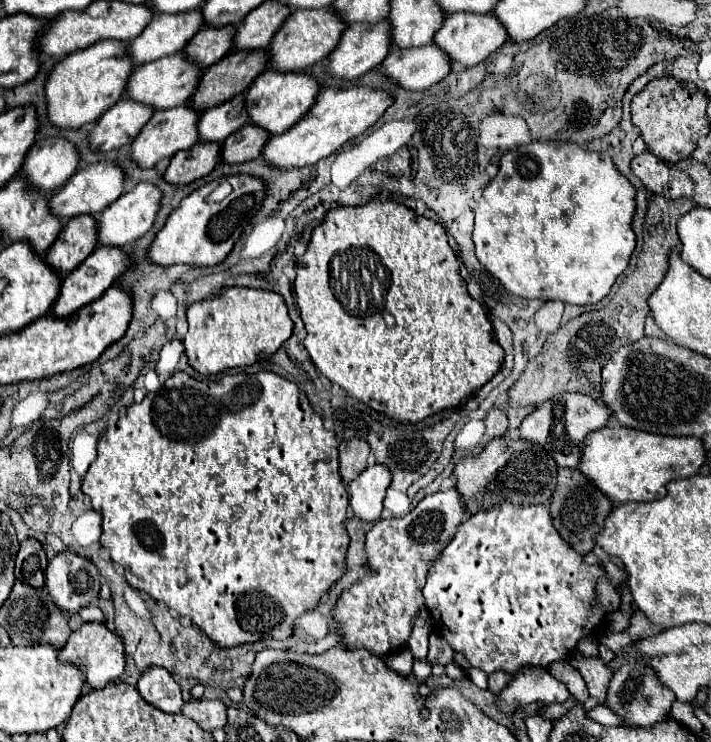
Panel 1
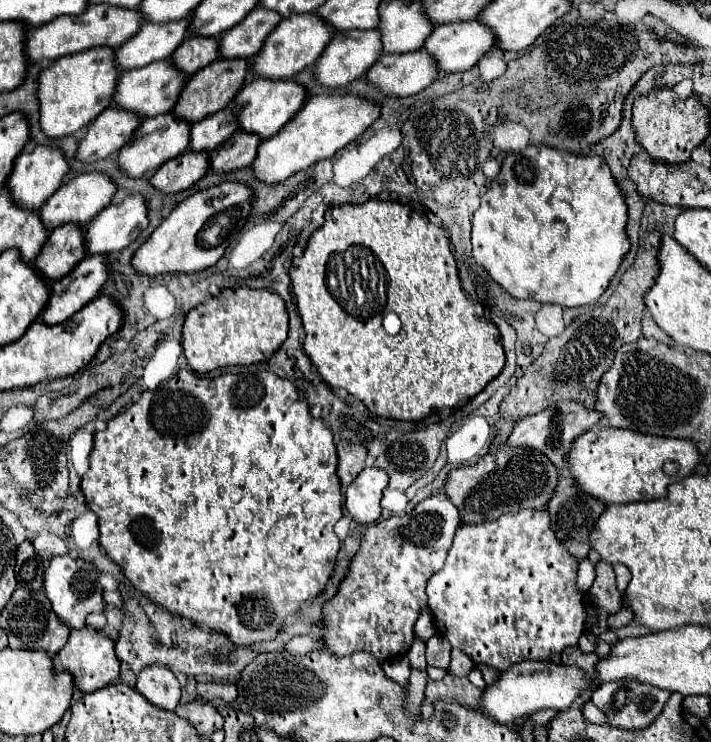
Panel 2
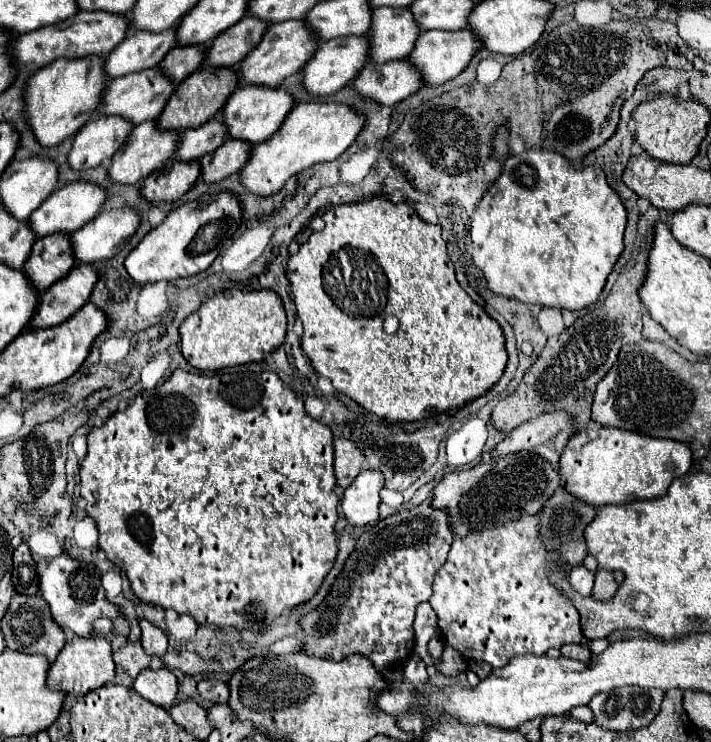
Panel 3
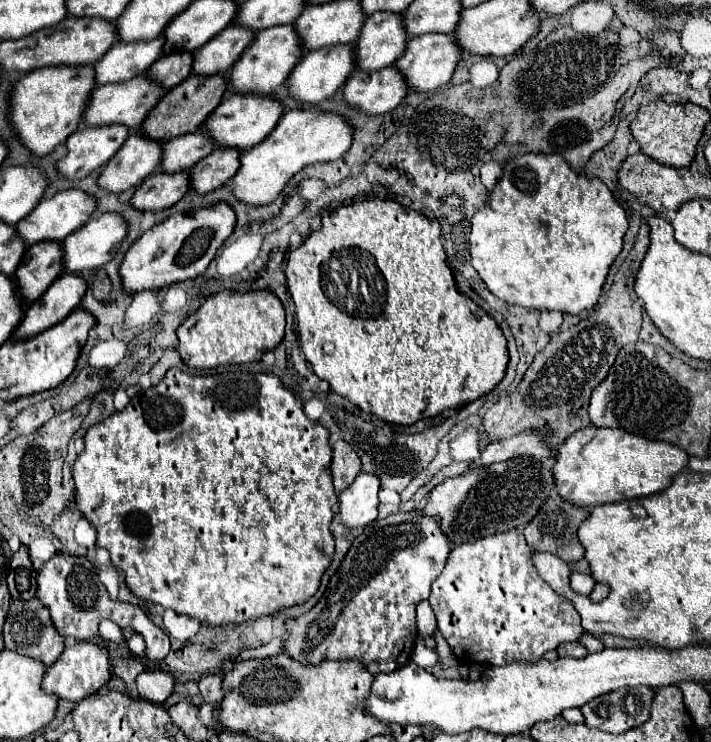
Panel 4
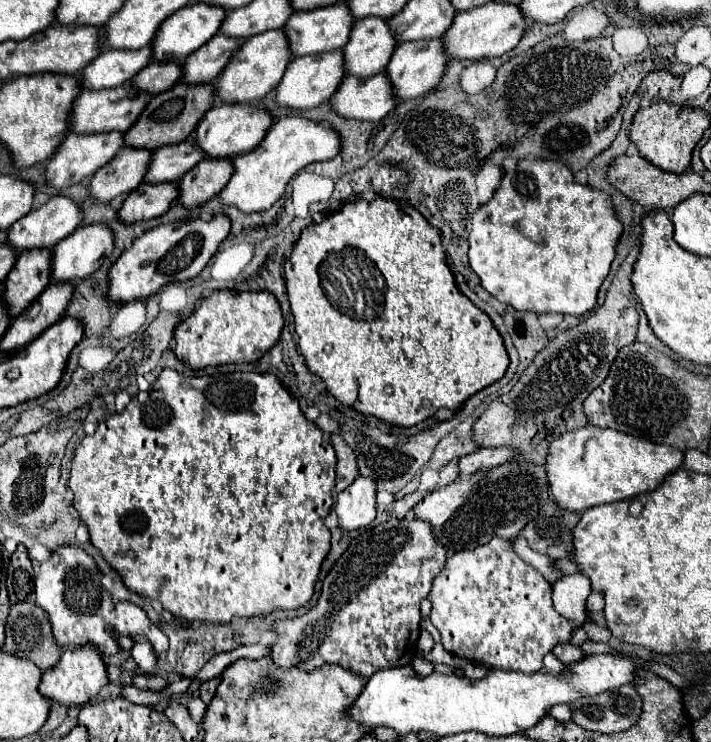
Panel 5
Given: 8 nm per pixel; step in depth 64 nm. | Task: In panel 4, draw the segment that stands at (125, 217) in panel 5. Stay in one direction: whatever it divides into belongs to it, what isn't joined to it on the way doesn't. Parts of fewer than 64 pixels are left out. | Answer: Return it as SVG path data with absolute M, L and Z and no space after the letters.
M156 170L134 192L130 204L140 212L160 212L176 204L188 192L188 172L162 174Z

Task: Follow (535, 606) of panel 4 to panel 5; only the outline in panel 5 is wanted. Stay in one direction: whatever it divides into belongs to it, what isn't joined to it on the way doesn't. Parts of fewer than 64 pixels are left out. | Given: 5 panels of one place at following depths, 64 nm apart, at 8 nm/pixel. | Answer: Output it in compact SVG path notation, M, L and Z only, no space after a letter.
M492 538L488 544L476 546L474 550L456 552L452 558L448 558L444 570L436 578L430 592L430 620L442 634L442 646L450 654L464 656L498 670L516 670L522 674L532 674L540 670L540 662L552 650L552 646L558 642L568 642L572 630L576 628L570 620L562 618L552 608L550 594L550 582L544 580L544 576L536 568L522 562L512 552L510 540Z

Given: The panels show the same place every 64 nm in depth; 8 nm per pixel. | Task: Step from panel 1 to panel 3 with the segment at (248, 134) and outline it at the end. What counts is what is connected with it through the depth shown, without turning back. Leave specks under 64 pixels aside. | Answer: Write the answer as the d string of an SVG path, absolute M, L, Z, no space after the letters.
M226 140L218 150L212 154L206 154L200 158L200 176L206 184L220 182L236 172L240 172L240 166L248 160L250 146L244 142L232 142Z

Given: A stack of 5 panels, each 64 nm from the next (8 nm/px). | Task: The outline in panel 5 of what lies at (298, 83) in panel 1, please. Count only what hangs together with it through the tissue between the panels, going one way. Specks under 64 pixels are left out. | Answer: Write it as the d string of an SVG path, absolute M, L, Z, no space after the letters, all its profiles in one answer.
M220 104L206 112L194 132L194 144L204 152L206 158L234 158L238 154L252 152L264 138L272 124L272 116L262 108L248 104Z

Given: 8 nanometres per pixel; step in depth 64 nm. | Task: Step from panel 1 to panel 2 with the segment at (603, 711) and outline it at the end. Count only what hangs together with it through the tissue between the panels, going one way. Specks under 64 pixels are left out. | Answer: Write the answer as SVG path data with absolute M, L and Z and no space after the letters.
M592 702L582 704L582 716L588 718L588 722L592 722L592 724L604 724L604 714L600 714L600 710L596 706L592 706Z

